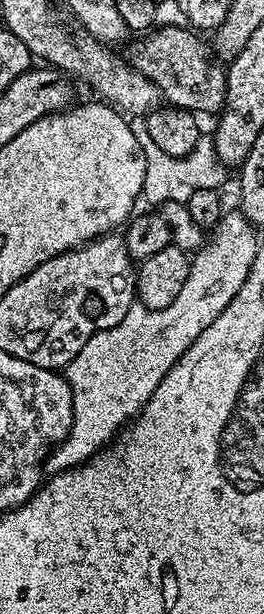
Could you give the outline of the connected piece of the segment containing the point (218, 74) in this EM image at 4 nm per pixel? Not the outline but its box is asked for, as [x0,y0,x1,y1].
[128,25,226,115]

